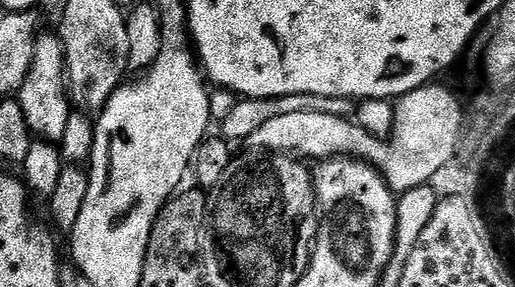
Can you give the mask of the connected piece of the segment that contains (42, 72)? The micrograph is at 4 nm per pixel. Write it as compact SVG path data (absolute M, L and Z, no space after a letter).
M41 33L35 42L34 56L31 60L27 78L17 93L16 99L26 114L28 128L33 137L41 141L58 142L66 134L66 122L70 122L72 104L67 93L67 73L64 66L64 46L55 34Z

